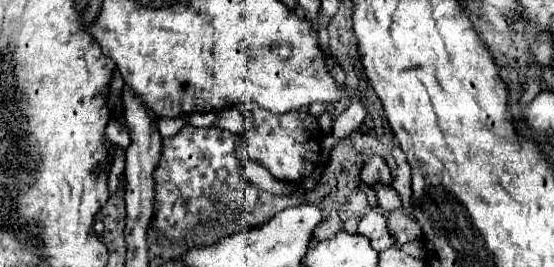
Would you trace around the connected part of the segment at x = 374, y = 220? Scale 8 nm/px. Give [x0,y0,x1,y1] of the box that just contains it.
[359,209,395,251]

